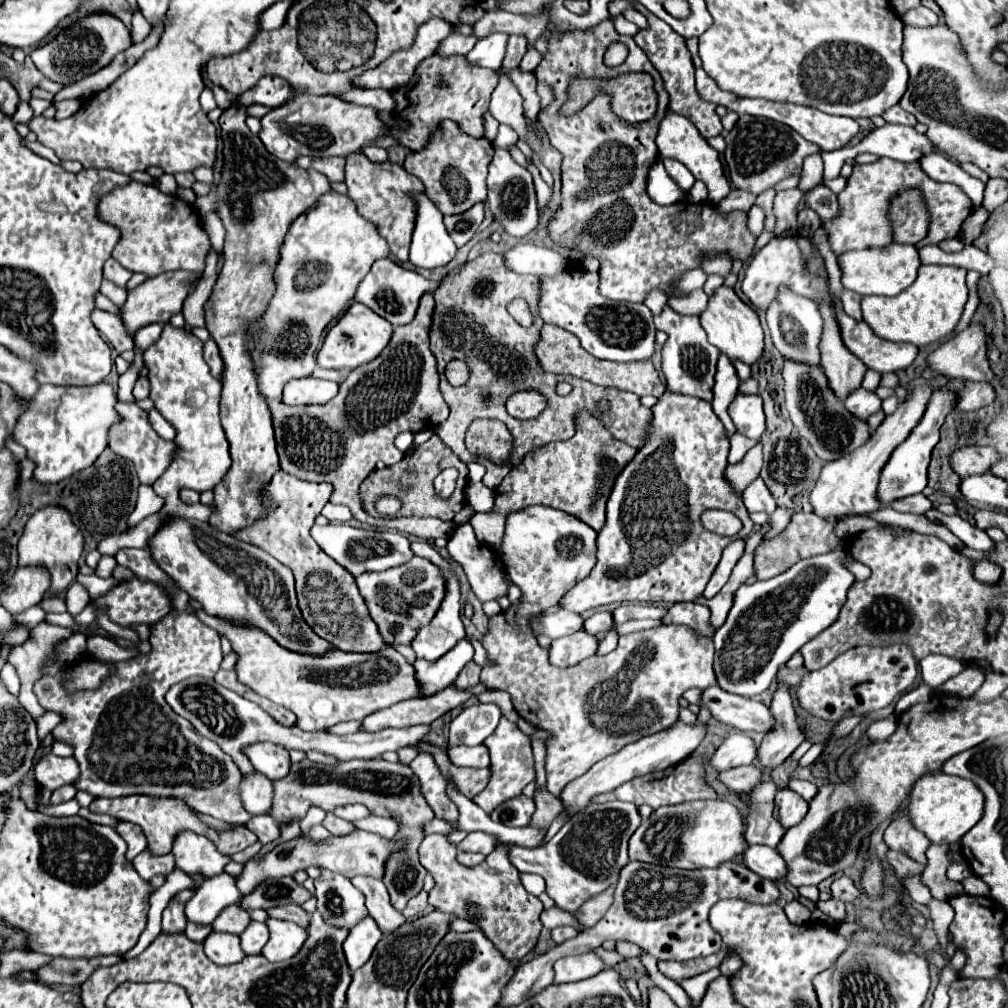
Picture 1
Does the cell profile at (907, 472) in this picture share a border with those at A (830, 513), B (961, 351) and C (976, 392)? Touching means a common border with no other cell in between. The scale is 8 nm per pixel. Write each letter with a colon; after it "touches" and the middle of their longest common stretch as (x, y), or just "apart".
A: touches (899, 445)
B: touches (958, 377)
C: touches (959, 395)

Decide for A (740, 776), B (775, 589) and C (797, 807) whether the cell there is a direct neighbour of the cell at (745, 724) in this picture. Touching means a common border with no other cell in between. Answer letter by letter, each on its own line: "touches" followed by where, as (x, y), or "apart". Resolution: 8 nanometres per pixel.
A: apart
B: touches (735, 693)
C: apart

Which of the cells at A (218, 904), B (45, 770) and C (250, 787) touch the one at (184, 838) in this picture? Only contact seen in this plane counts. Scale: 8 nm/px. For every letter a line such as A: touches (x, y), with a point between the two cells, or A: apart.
A: touches (215, 874)
B: apart
C: apart

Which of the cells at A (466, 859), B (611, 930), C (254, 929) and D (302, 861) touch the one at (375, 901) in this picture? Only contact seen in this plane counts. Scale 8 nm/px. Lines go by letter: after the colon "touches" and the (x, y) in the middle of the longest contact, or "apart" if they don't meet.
A: apart
B: apart
C: apart
D: touches (367, 875)

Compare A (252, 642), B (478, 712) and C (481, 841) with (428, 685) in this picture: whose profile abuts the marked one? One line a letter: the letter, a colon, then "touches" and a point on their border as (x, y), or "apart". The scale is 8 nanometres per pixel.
A: touches (417, 680)
B: apart
C: apart

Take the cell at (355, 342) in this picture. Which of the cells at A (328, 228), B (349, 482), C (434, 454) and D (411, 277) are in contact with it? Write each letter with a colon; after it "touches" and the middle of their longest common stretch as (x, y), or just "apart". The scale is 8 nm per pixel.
A: touches (318, 351)
B: touches (377, 356)
C: apart
D: touches (375, 312)

